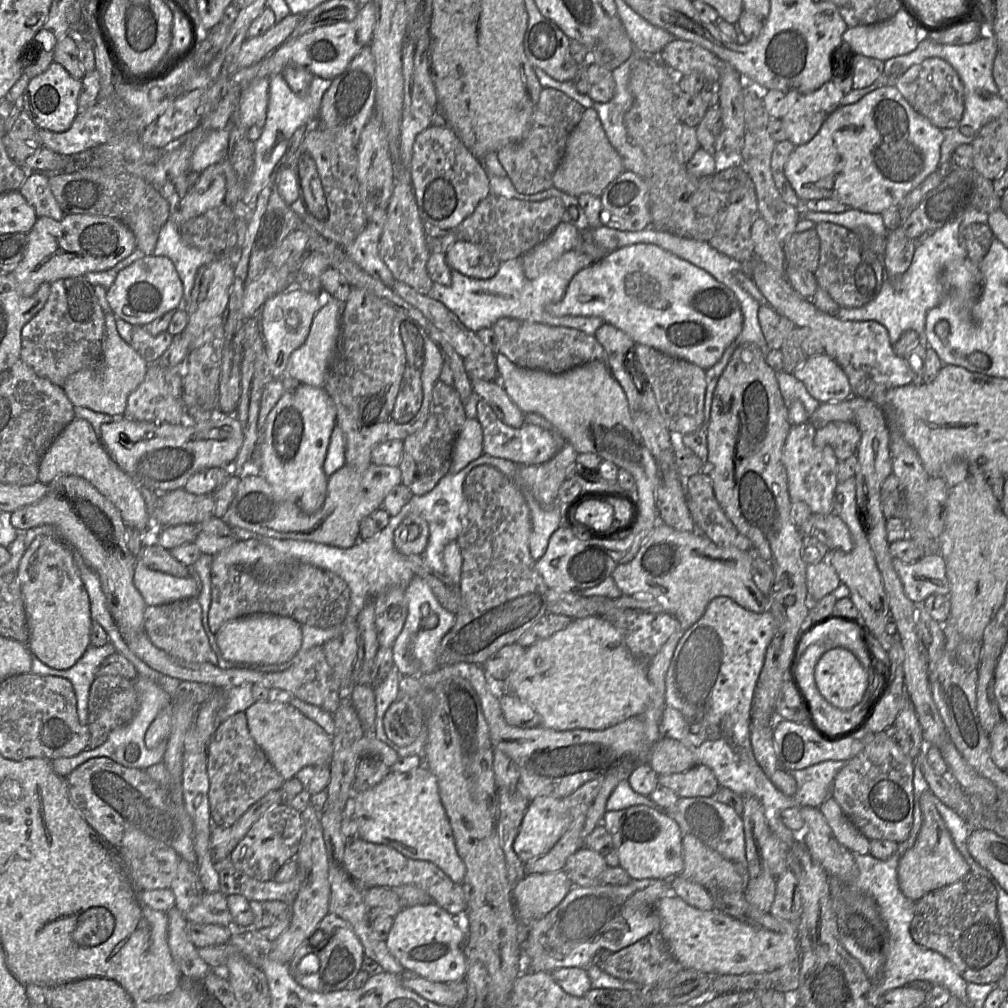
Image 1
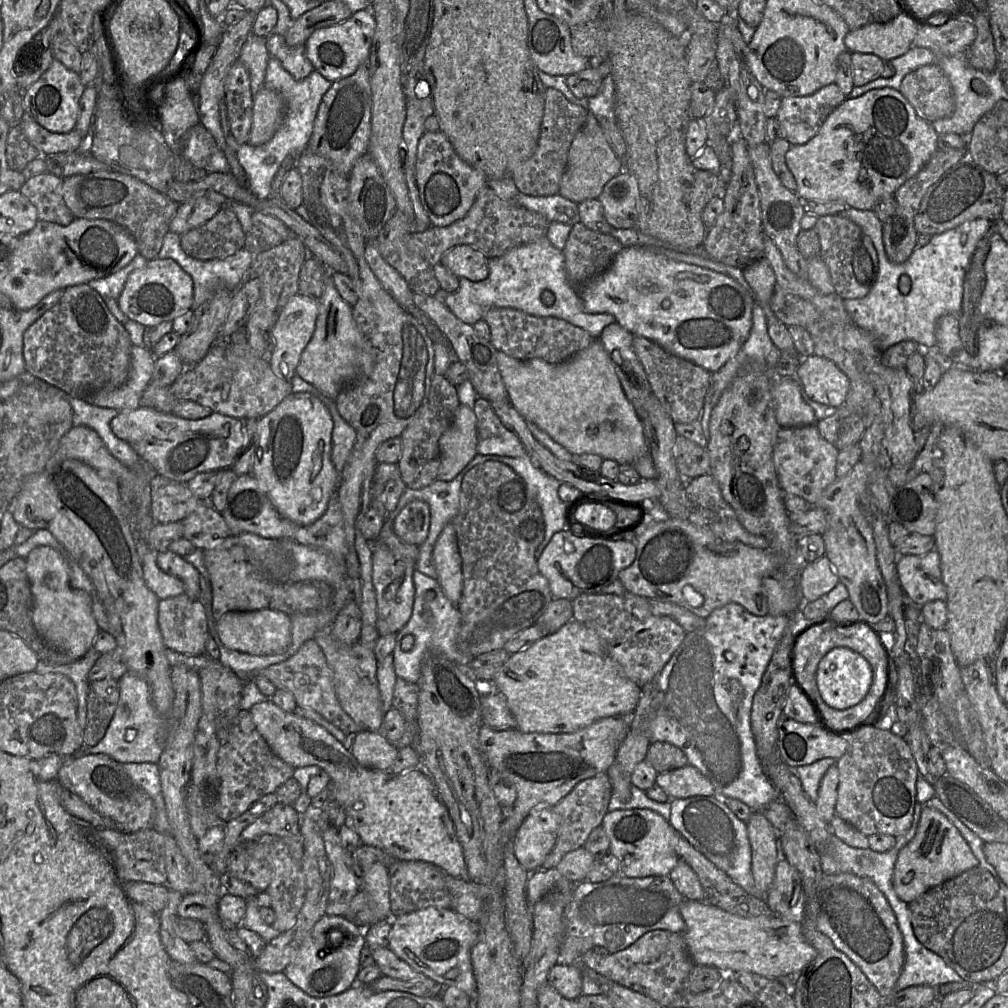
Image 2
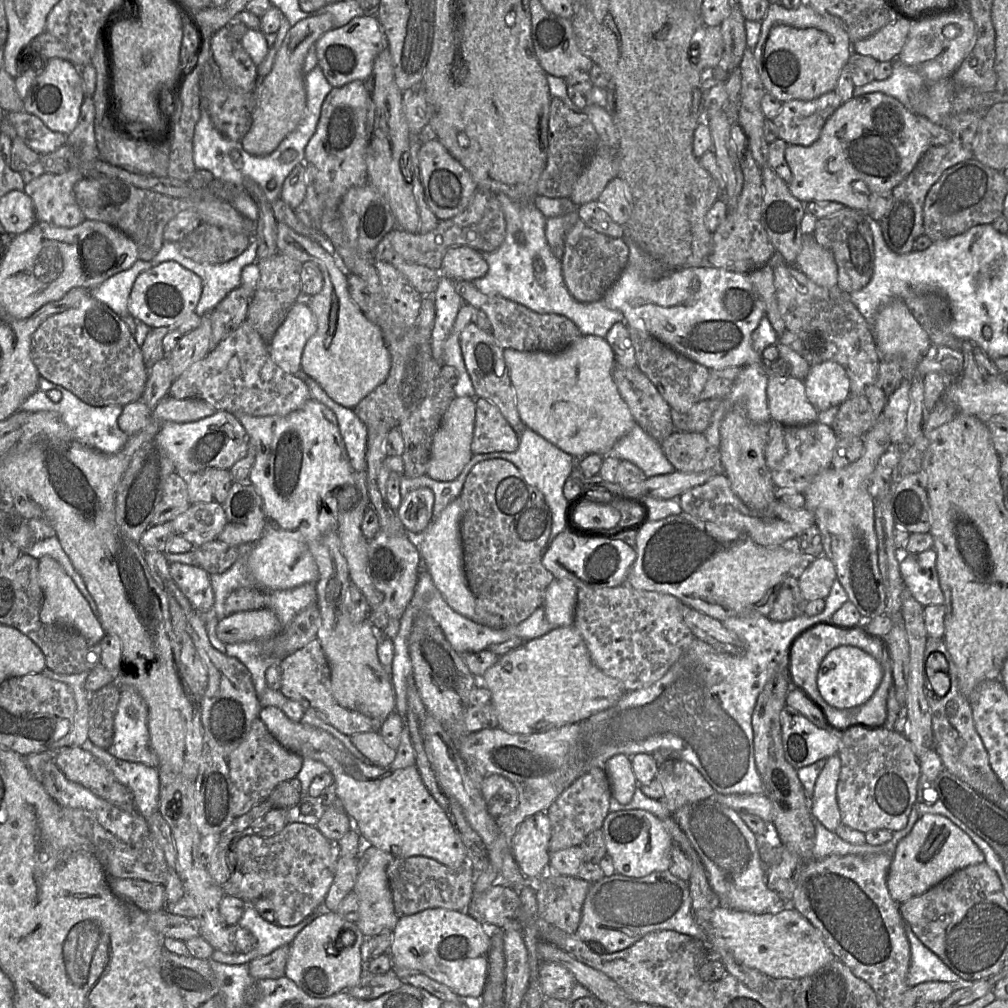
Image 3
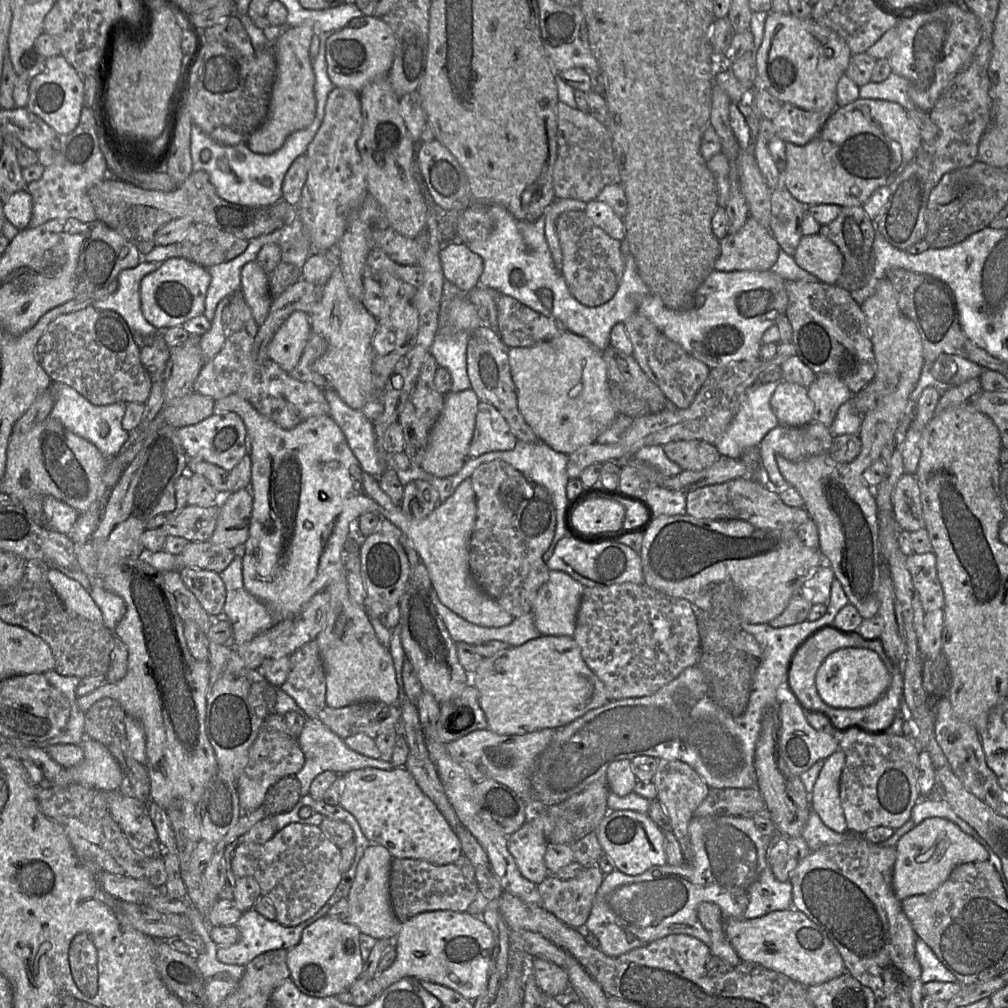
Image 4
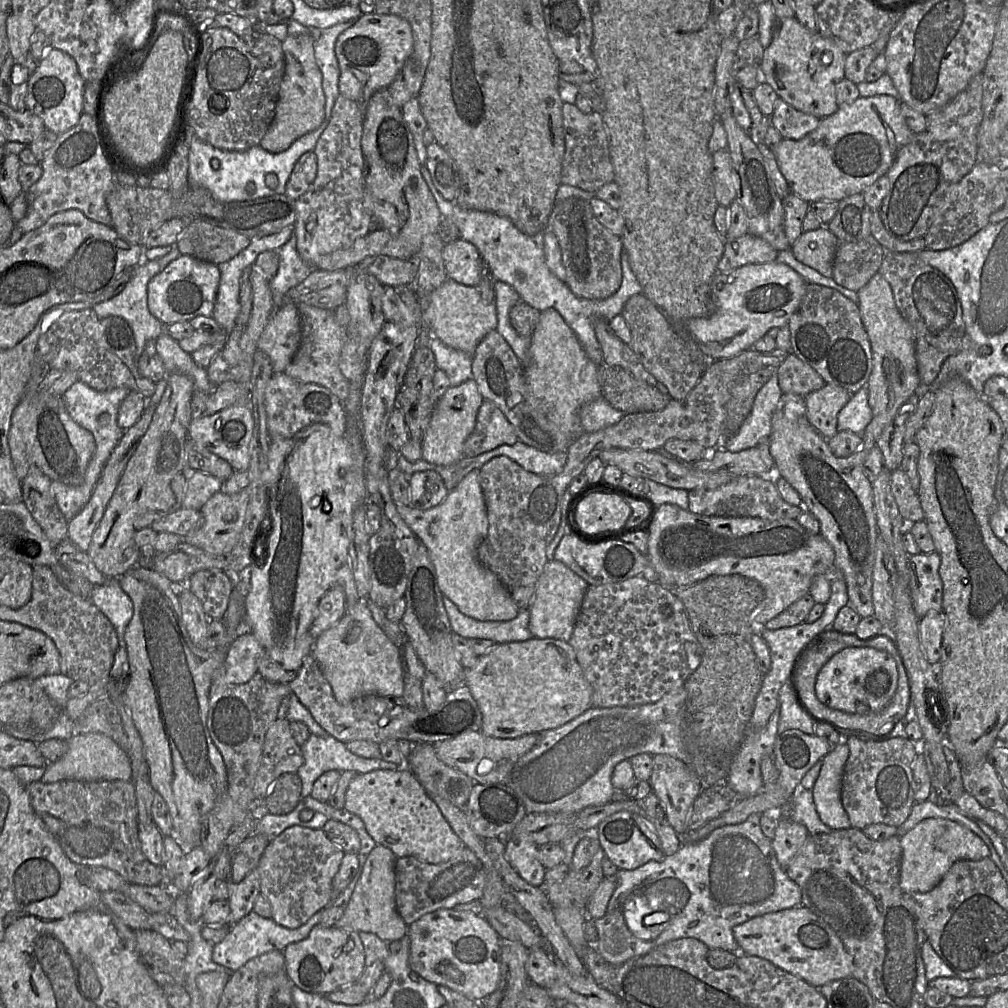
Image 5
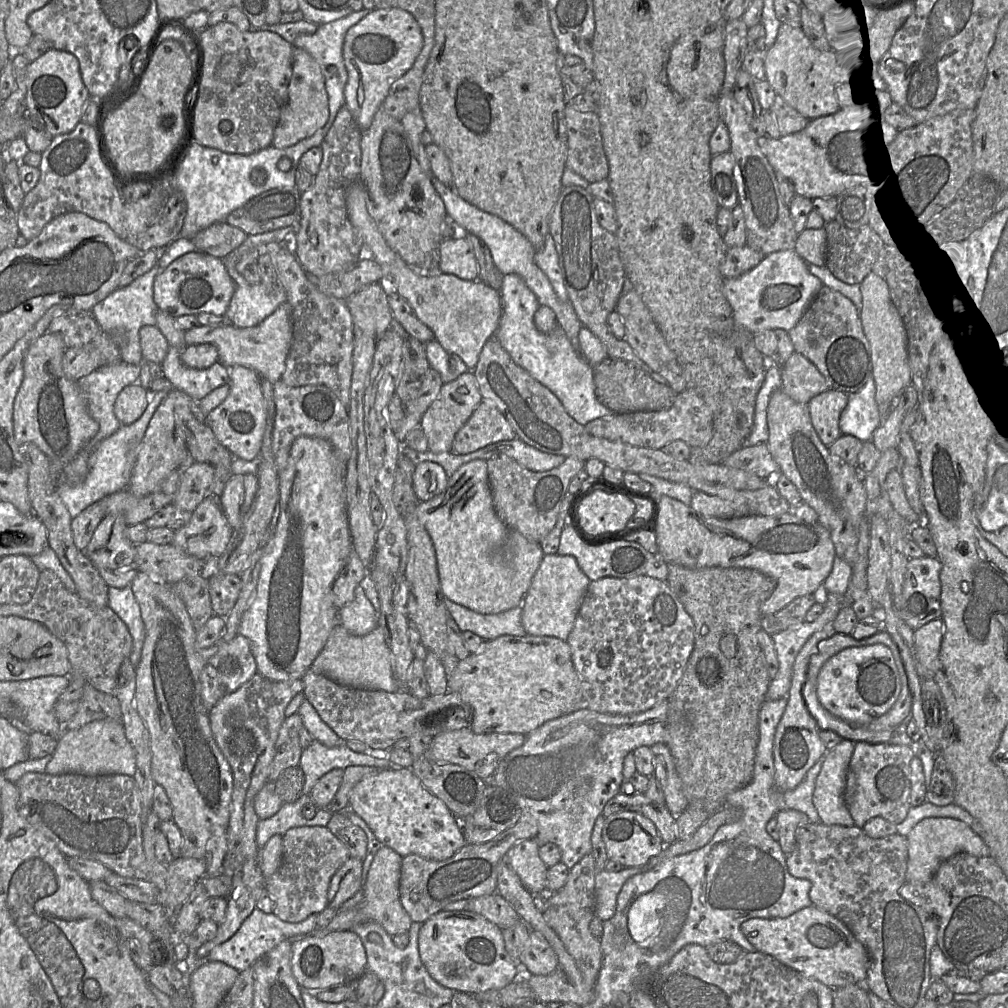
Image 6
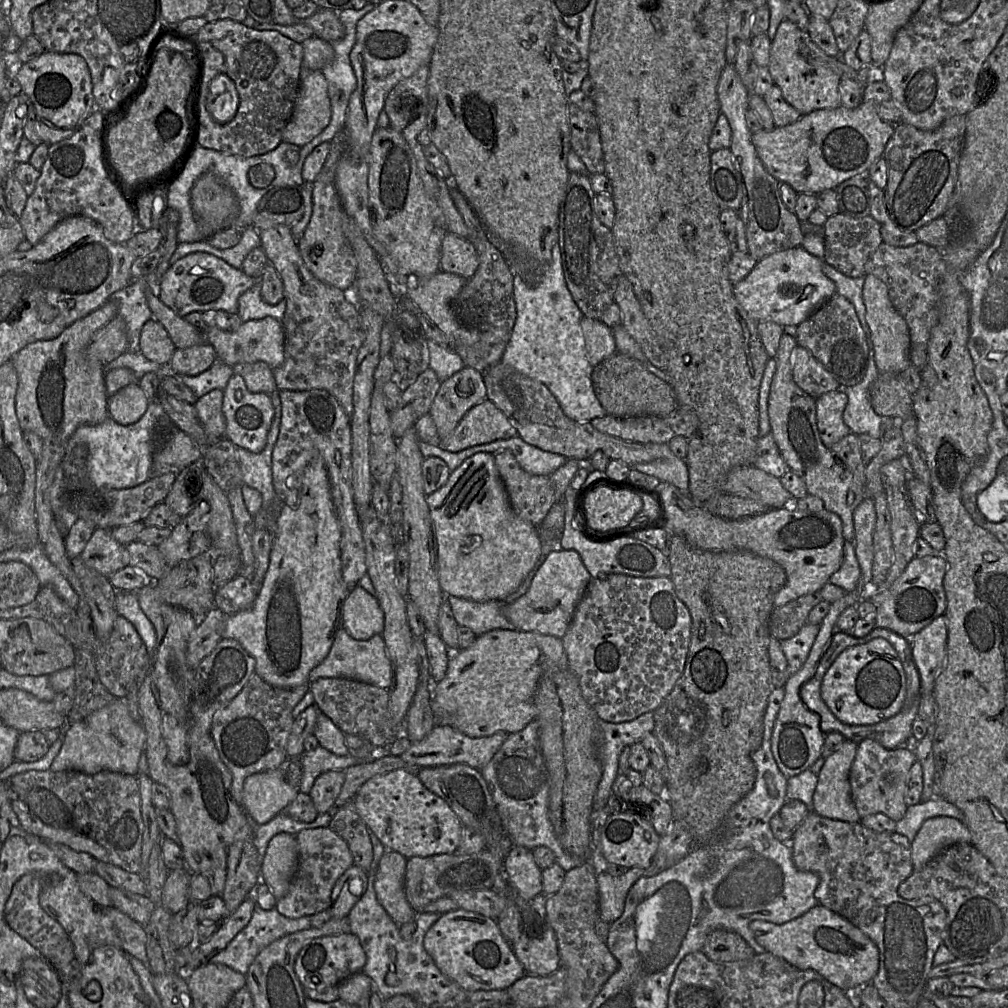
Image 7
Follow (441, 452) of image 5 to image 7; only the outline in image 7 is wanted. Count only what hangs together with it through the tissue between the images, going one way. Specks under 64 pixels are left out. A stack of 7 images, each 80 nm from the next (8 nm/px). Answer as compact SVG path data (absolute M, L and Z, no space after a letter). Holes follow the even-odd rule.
M465 366L463 369L442 382L429 410L437 428L439 439L449 436L457 427L463 416L475 405L487 399L483 374L476 369Z

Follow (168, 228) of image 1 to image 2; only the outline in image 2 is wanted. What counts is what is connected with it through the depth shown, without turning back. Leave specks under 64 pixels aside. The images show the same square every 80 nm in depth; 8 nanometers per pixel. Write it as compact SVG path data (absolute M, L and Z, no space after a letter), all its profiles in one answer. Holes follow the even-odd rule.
M168 231L163 238L162 247L157 258L173 259L191 276L193 280L194 296L190 309L195 310L207 299L220 291L229 290L235 292L248 276L248 270L253 261L253 253L243 247L234 255L224 259L198 260L192 258L183 251L180 244L180 235Z

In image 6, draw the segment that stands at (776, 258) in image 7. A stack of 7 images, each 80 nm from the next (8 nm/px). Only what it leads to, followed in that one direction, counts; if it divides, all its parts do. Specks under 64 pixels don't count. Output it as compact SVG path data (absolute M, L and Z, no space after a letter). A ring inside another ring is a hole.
M794 250L773 252L753 269L735 278L724 279L723 293L733 312L733 324L736 328L744 328L753 334L777 328L790 331L803 315L811 300L822 288L823 283L812 275L807 263Z

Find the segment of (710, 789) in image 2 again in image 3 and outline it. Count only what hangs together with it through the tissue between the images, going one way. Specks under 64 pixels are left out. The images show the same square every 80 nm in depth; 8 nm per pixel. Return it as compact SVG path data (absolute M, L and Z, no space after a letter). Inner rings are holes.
M669 759L658 763L656 780L662 785L664 798L660 799L673 814L681 807L712 797L714 789L689 762Z

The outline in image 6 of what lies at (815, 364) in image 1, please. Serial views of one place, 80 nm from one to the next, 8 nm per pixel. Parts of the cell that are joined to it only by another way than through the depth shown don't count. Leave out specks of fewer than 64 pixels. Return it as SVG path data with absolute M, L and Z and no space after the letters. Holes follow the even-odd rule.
M830 388L807 403L813 427L822 443L827 447L842 434L839 419L848 401L847 393Z

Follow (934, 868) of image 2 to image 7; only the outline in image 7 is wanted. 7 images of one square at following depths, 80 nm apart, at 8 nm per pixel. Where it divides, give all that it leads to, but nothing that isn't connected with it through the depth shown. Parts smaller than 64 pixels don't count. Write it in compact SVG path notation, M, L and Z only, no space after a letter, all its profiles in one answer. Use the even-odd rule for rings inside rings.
M949 816L929 818L911 842L913 871L921 869L944 848L971 842L971 833L963 821Z

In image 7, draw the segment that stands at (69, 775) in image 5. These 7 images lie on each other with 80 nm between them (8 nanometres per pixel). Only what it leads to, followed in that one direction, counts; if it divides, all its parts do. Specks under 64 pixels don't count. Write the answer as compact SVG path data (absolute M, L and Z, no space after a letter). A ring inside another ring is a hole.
M116 698L66 730L64 742L49 769L55 772L75 770L86 774L108 770L136 776L145 740L141 721L131 716L124 698Z

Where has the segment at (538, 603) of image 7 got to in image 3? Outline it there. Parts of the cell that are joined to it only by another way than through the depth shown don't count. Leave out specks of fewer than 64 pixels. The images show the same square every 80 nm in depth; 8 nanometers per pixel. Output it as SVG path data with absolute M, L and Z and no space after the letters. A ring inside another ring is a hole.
M556 579L546 589L543 608L549 624L554 627L573 625L578 587L569 579Z

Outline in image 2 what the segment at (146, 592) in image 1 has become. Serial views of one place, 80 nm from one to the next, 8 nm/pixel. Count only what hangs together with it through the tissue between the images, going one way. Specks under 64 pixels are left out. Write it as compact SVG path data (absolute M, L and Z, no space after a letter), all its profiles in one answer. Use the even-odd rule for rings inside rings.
M150 549L141 558L143 577L147 587L156 594L160 600L165 600L185 593L182 581L170 576L158 568L156 555L158 552Z

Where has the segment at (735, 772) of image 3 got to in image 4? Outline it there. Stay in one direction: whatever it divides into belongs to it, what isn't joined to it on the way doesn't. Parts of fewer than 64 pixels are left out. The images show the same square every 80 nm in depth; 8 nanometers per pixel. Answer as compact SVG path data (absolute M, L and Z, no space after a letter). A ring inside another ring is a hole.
M835 577L826 613L818 620L779 628L768 623L740 624L740 629L755 637L763 653L753 674L747 707L738 717L730 715L711 699L708 680L701 668L694 665L652 695L609 701L557 729L531 774L536 808L559 804L593 782L607 784L607 769L612 762L631 761L641 755L657 760L681 760L692 767L709 788L757 788L754 751L761 719L768 707L779 704L783 691L789 693L786 674L790 659L813 631L833 623L836 614L848 603L843 587Z

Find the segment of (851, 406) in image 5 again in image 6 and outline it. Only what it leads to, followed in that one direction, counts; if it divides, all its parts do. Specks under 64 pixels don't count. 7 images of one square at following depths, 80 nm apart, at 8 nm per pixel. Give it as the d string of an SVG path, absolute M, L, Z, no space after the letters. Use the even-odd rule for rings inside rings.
M870 376L857 392L850 393L849 401L839 419L842 434L849 434L866 442L872 439L876 428L882 423L875 400L875 382Z

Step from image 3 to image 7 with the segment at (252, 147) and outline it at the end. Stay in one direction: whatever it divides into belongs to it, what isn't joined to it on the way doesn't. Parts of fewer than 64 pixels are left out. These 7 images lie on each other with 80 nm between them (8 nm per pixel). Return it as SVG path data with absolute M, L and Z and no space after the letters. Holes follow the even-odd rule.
M301 65L301 81L292 116L282 132L282 142L303 146L319 135L329 124L331 105L327 81L319 70L305 70Z

